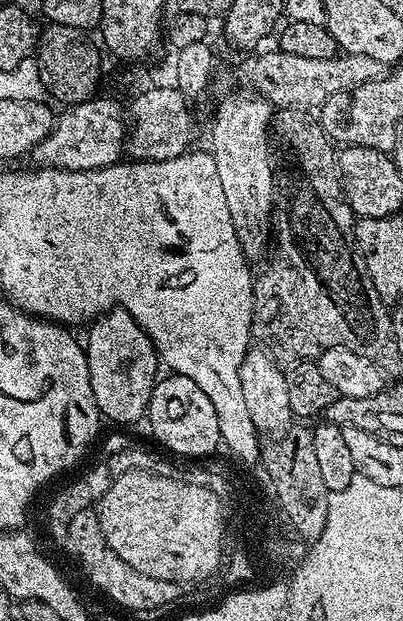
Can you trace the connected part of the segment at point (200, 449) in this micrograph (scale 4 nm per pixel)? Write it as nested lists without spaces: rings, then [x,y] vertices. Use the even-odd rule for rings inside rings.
[[[172,373],[166,376],[166,379],[165,376],[158,378],[153,387],[147,424],[149,423],[150,429],[153,430],[154,437],[166,447],[161,446],[166,452],[174,456],[209,457],[216,447],[222,446],[222,441],[219,417],[215,417],[215,409],[207,393],[203,393],[203,389],[199,389],[199,385],[191,381],[191,377]]]

